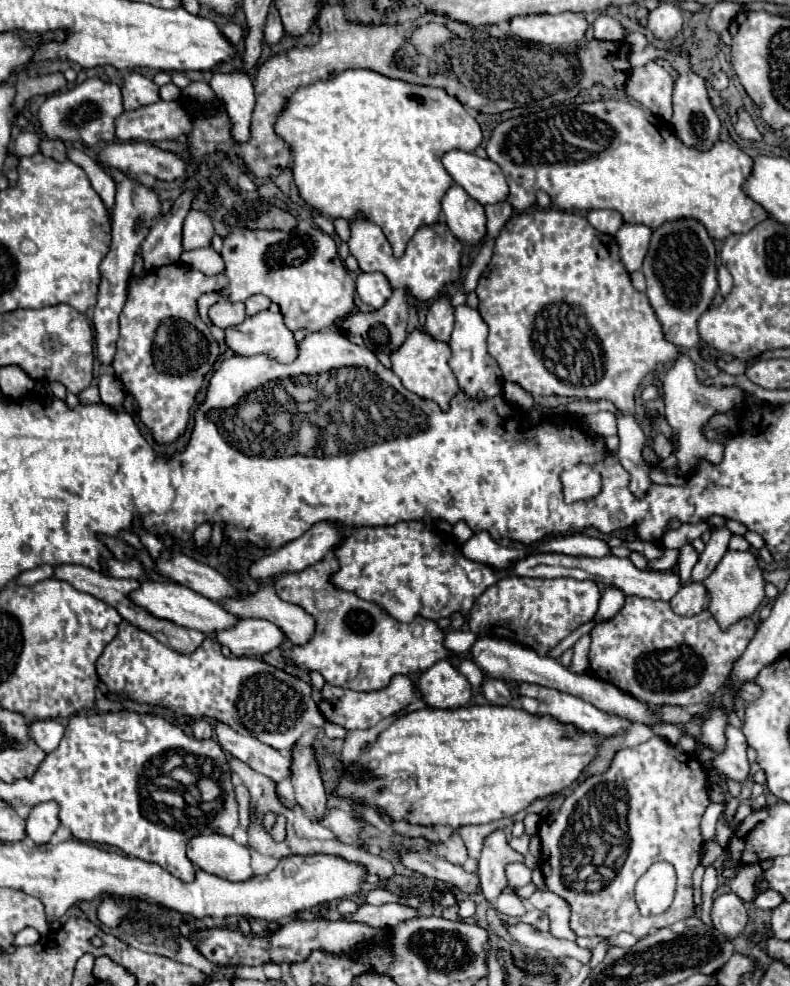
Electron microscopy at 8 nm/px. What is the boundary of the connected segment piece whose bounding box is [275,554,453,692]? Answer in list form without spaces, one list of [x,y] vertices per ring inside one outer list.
[[[333,554],[305,568],[303,572],[283,574],[275,582],[281,600],[303,606],[315,618],[315,634],[307,644],[291,646],[283,658],[303,672],[317,670],[327,684],[349,690],[381,690],[397,674],[421,674],[437,660],[453,658],[443,646],[443,630],[435,620],[421,616],[413,622],[397,622],[379,604],[357,600],[353,592],[343,592],[331,584],[331,576],[339,570]]]

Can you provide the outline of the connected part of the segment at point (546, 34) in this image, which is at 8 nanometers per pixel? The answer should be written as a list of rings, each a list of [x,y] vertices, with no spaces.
[[[563,12],[563,14],[539,14],[539,16],[519,16],[509,22],[511,32],[523,40],[541,44],[579,44],[589,28],[583,14]]]

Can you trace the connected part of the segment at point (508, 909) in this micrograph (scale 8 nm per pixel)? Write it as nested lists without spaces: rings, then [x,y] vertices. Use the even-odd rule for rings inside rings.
[[[503,892],[499,896],[495,908],[505,916],[523,916],[529,910],[529,906],[521,898],[517,898],[515,894],[509,894],[509,892]]]

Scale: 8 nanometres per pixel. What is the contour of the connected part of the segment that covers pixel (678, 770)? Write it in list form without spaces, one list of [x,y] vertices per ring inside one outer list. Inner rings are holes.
[[[655,736],[639,746],[619,750],[609,768],[603,774],[589,776],[581,782],[571,796],[565,798],[557,812],[551,812],[541,818],[537,836],[541,838],[541,870],[545,874],[547,888],[561,898],[565,898],[571,906],[571,930],[577,936],[601,936],[613,938],[619,932],[629,932],[637,938],[643,938],[651,928],[665,928],[679,920],[685,920],[695,914],[693,908],[693,892],[691,892],[691,876],[699,866],[703,836],[701,836],[701,816],[705,808],[711,804],[709,800],[709,776],[707,768],[687,752],[679,752],[675,746]],[[591,834],[597,834],[605,846],[613,850],[607,854],[603,864],[595,864],[593,850],[585,850],[585,846],[595,846],[597,838],[591,842]],[[665,860],[673,864],[677,872],[677,892],[671,908],[661,916],[643,916],[635,904],[633,888],[643,876],[643,872],[653,864]]]

